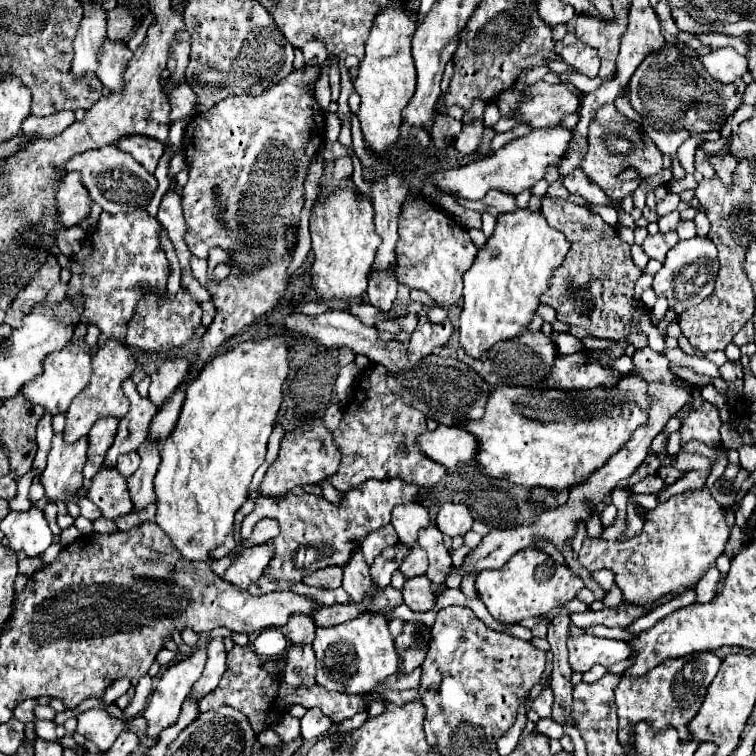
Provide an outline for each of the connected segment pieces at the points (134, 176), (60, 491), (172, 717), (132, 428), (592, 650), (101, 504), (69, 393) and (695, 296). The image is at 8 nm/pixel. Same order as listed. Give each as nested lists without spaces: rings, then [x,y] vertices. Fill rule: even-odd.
[[[115,145],[79,153],[63,165],[63,171],[77,171],[89,197],[107,213],[131,213],[135,209],[145,209],[151,201],[151,193],[157,189],[157,179],[147,173],[129,153],[119,151]]]
[[[61,433],[53,437],[51,451],[47,455],[47,467],[41,477],[45,495],[51,501],[77,493],[77,489],[83,483],[85,451],[87,451],[87,437],[81,437],[73,445],[67,445]]]
[[[199,647],[187,659],[183,659],[183,661],[171,665],[171,667],[167,667],[161,673],[161,677],[153,685],[153,693],[149,697],[149,703],[147,703],[145,711],[143,711],[143,717],[147,719],[147,725],[149,725],[147,727],[149,737],[157,737],[165,727],[169,727],[169,725],[173,725],[177,721],[179,711],[181,711],[181,705],[187,699],[187,695],[191,693],[191,685],[201,677],[201,671],[203,671],[205,661],[207,661],[207,649],[205,647]]]
[[[131,379],[123,381],[123,393],[131,401],[131,409],[129,409],[129,413],[125,417],[119,419],[117,435],[115,435],[113,445],[107,451],[105,465],[115,465],[119,455],[135,451],[145,441],[149,423],[157,413],[157,407],[149,399],[143,399],[137,393],[137,385]]]
[[[581,635],[581,637],[571,637],[569,665],[573,671],[587,673],[597,663],[603,667],[611,667],[613,663],[623,661],[629,655],[631,647],[625,641]]]
[[[101,467],[91,479],[87,497],[101,509],[103,517],[115,521],[131,513],[131,499],[127,493],[127,479],[115,467]]]
[[[85,337],[69,341],[69,343],[71,345],[67,345],[59,353],[51,353],[51,357],[47,357],[47,361],[43,361],[43,373],[39,377],[31,379],[21,389],[21,395],[27,397],[27,401],[31,401],[35,405],[43,405],[53,415],[65,413],[69,409],[73,397],[79,395],[91,379],[91,349],[89,349]]]
[[[695,235],[693,239],[679,241],[667,253],[663,267],[655,273],[653,289],[657,295],[665,295],[669,299],[669,307],[673,307],[677,313],[683,313],[685,309],[699,305],[699,301],[707,299],[713,293],[717,271],[719,271],[719,259],[715,245],[711,245],[709,237]]]

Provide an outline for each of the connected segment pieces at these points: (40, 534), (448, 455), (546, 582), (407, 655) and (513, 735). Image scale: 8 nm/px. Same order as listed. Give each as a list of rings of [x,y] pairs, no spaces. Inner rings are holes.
[[[31,507],[29,511],[11,511],[1,521],[1,531],[9,541],[7,547],[15,553],[25,553],[27,557],[41,557],[53,543],[49,523],[37,507]]]
[[[439,425],[435,431],[421,433],[417,437],[417,445],[425,457],[449,469],[449,463],[465,463],[473,459],[477,441],[471,433],[459,427]]]
[[[537,547],[521,549],[501,569],[479,573],[475,585],[479,599],[485,603],[493,619],[507,625],[519,623],[527,617],[541,617],[549,609],[575,599],[577,591],[585,587],[583,581],[569,567],[555,563],[545,551]]]
[[[409,647],[409,649],[403,649],[399,651],[401,655],[401,661],[403,661],[403,669],[405,669],[405,675],[409,675],[413,669],[421,667],[423,661],[425,661],[425,649],[419,649],[419,647]]]
[[[521,705],[519,707],[519,713],[517,713],[515,725],[497,739],[497,751],[501,755],[509,755],[517,747],[517,741],[519,741],[523,729],[525,729],[525,721],[527,721],[527,717],[525,717],[525,705]]]

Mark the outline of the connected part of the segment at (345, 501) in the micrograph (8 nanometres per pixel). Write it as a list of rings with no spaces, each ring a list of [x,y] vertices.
[[[401,477],[383,479],[383,481],[369,479],[361,483],[357,489],[347,491],[339,503],[329,503],[309,493],[299,496],[290,494],[281,503],[275,503],[271,497],[257,497],[254,510],[242,521],[241,538],[247,540],[255,524],[264,517],[277,519],[281,533],[269,541],[269,545],[275,549],[275,555],[271,557],[259,581],[249,587],[249,593],[259,596],[271,591],[279,591],[279,589],[285,591],[285,589],[291,589],[293,583],[303,581],[307,573],[313,573],[327,565],[345,567],[351,555],[355,553],[355,549],[367,539],[371,531],[389,525],[391,511],[395,505],[407,503],[407,501],[423,503],[431,499],[433,499],[431,489],[407,485]]]

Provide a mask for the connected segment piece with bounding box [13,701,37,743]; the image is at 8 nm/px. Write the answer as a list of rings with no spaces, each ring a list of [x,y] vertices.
[[[23,701],[23,703],[17,703],[15,705],[15,719],[19,719],[19,721],[23,721],[25,723],[25,735],[27,735],[27,743],[35,743],[35,733],[33,733],[33,721],[35,721],[35,717],[33,717],[33,707],[35,707],[37,703],[35,701]]]

